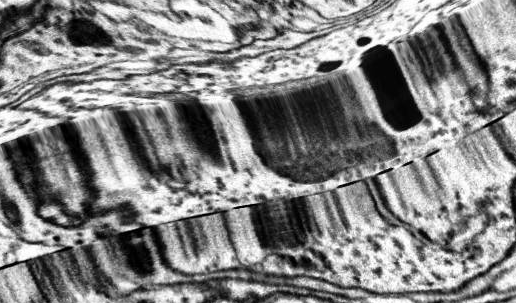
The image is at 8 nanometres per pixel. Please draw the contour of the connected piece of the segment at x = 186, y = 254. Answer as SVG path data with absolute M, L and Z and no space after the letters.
M206 214L190 220L170 222L156 228L156 234L162 244L164 258L170 268L184 274L208 274L216 270L232 270L238 268L236 250L230 242L228 228L222 214Z

